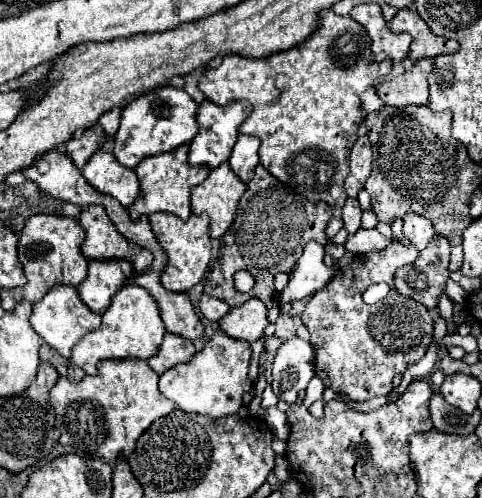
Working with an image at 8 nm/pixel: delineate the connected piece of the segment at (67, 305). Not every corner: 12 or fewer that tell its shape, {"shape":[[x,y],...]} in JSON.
{"shape":[[76,288],[34,302],[32,328],[58,354],[100,326]]}

